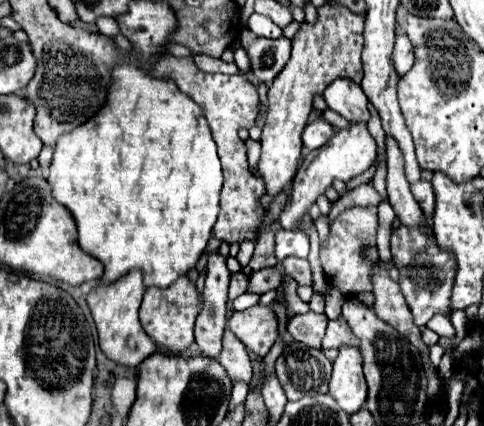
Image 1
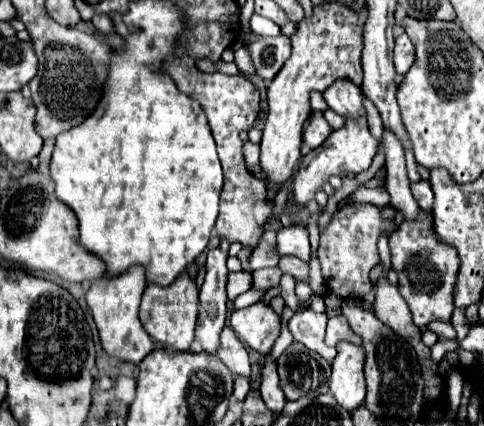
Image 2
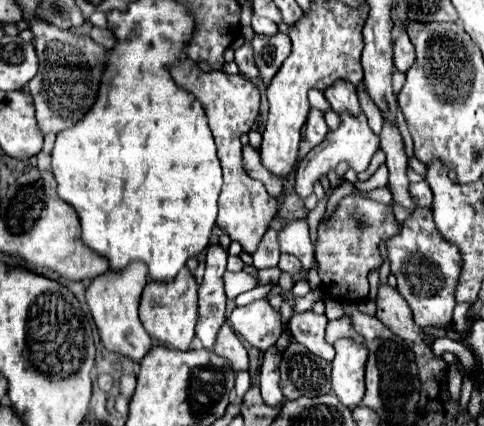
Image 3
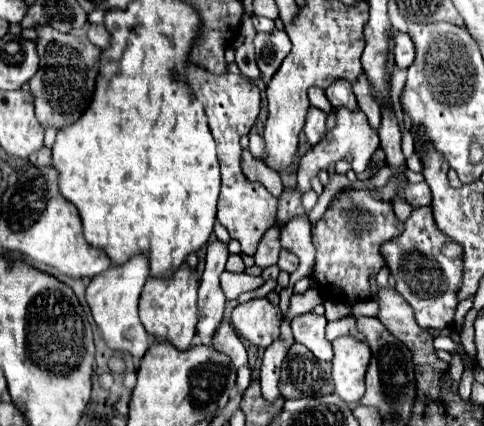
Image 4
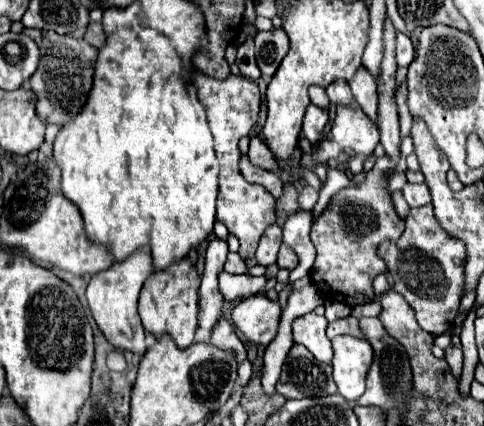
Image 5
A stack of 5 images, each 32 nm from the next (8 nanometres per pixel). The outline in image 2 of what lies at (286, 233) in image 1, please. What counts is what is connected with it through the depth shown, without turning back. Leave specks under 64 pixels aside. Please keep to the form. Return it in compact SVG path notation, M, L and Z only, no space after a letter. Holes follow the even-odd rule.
M292 224L278 230L278 254L294 254L306 264L310 262L310 242L308 242L308 230L304 224Z

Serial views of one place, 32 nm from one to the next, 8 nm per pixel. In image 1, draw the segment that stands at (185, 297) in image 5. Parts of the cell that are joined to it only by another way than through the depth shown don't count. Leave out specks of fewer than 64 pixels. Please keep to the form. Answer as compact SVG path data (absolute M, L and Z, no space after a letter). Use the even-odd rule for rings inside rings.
M182 276L164 290L148 288L144 292L144 300L140 306L142 328L160 348L178 354L194 342L194 320L198 316L198 304L200 304L200 296L196 292L196 286L188 280L188 276Z

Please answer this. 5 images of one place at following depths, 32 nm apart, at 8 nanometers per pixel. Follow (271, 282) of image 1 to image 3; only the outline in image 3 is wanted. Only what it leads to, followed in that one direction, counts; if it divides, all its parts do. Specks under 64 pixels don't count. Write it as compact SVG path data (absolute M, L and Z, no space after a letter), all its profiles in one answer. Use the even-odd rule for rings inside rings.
M264 268L264 270L260 270L258 272L258 280L260 280L260 284L264 286L264 284L276 284L278 282L278 276L280 276L280 268Z

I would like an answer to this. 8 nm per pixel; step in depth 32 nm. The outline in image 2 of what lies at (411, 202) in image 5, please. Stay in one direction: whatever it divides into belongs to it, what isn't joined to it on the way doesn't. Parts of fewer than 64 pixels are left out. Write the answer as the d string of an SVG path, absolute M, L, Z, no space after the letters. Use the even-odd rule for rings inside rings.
M420 180L416 184L410 186L412 188L412 196L416 196L416 202L420 204L422 210L432 210L432 204L434 204L434 194L432 194L432 188L426 180Z

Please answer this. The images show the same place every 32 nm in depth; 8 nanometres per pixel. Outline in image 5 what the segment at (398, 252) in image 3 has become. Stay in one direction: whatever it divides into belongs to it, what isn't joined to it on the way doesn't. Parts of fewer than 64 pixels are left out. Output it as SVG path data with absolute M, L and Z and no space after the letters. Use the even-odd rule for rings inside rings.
M432 204L410 208L404 222L404 234L394 242L382 242L378 256L386 262L388 274L394 278L394 290L402 294L416 312L420 328L432 336L440 336L452 328L464 294L464 244L442 232Z

